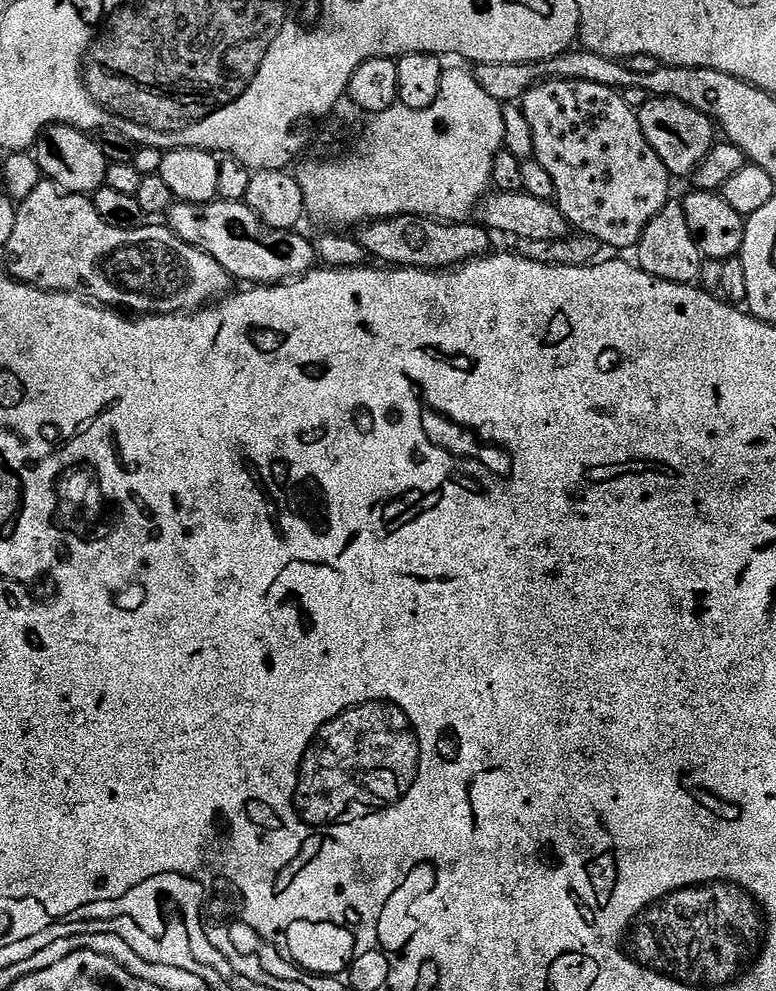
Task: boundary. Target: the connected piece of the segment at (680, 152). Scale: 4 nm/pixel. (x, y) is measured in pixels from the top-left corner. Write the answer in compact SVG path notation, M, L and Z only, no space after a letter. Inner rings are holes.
M669 96L647 99L645 104L638 108L638 115L642 134L646 134L646 142L654 146L654 154L662 158L666 170L673 177L691 177L717 143L718 132L711 115L694 110Z

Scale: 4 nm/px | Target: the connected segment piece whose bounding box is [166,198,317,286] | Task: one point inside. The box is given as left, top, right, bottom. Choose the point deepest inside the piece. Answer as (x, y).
(228, 230)

